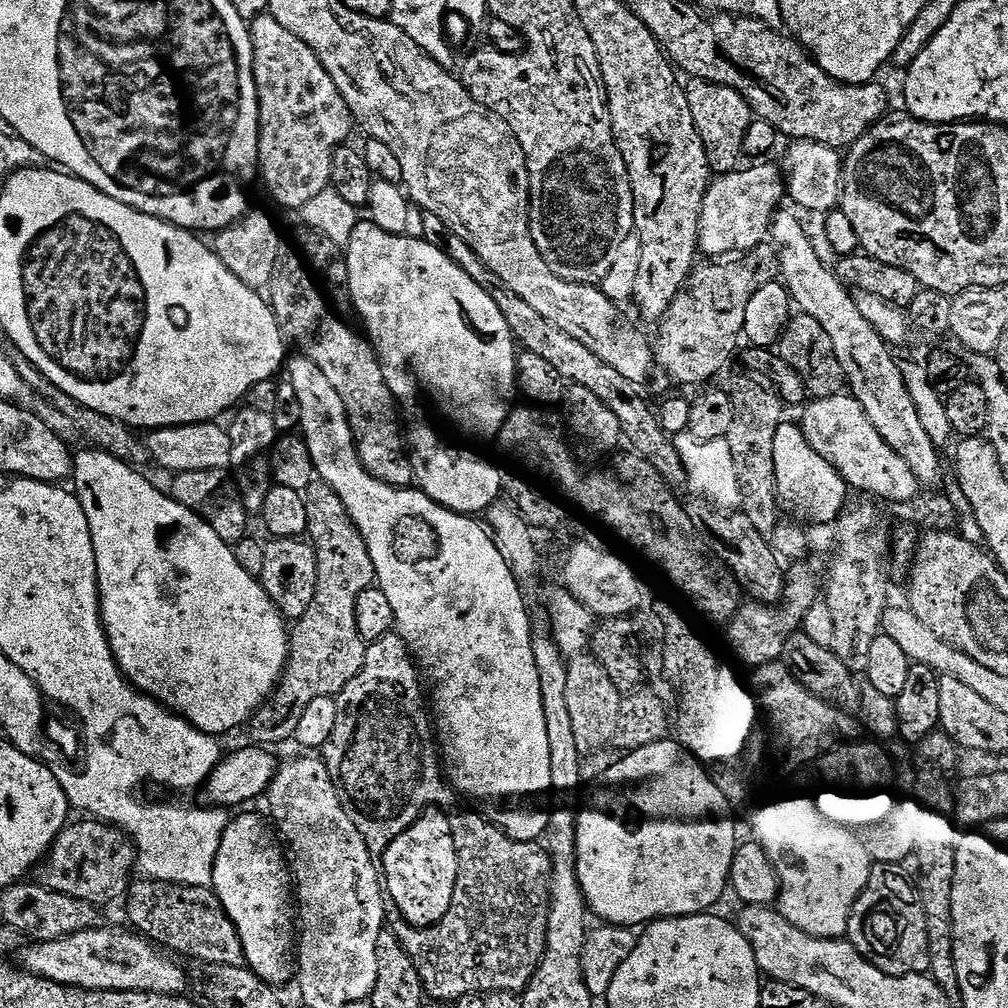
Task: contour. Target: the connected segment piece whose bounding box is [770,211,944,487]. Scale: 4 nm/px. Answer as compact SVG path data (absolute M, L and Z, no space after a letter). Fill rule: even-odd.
M783 212L773 219L770 236L773 241L776 239L782 280L795 307L803 315L814 318L830 336L841 373L847 383L848 380L851 383L851 395L866 410L883 440L906 461L922 486L940 483L944 476L941 451L932 442L919 417L917 402L907 388L905 371L901 370L892 354L891 345L882 339L859 310L857 297L850 291L849 285L833 269L831 272L824 265L807 230L790 213Z

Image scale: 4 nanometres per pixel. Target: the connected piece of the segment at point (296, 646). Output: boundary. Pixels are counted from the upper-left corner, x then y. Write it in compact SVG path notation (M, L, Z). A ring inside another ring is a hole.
M314 482L303 497L306 536L316 551L318 562L316 597L308 613L295 621L290 632L288 665L284 667L276 691L257 712L268 716L268 724L260 724L256 714L250 722L251 737L260 746L272 746L272 736L276 736L276 746L291 741L310 702L327 696L336 698L362 670L364 662L366 642L358 634L356 607L360 595L376 584L374 562L341 499L324 483ZM280 724L284 724L288 732L284 732ZM260 728L264 728L264 732L260 732ZM280 732L284 732L284 736L280 736Z

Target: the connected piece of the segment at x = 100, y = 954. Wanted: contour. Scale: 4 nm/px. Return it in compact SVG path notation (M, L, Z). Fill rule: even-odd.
M101 926L92 928L89 932L79 932L74 936L67 936L61 940L33 943L22 953L23 971L32 972L35 976L41 976L50 982L58 982L71 988L94 992L153 992L167 996L183 996L189 991L187 989L188 976L175 964L177 961L171 955L165 954L157 945L145 940L139 934L131 931L128 931L129 933L114 932L112 929L106 928Z

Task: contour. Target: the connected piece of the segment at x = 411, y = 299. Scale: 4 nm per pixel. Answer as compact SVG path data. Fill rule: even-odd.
M360 222L353 232L346 247L346 259L349 272L349 291L352 294L352 308L355 315L360 315L364 319L367 339L376 350L376 357L380 360L380 369L384 375L388 389L401 405L412 404L417 400L436 421L428 429L420 428L416 436L420 441L416 444L416 456L414 452L414 480L422 491L430 497L436 504L441 504L444 508L449 508L452 512L459 512L461 516L469 518L475 517L475 512L484 512L501 495L500 471L495 464L488 461L488 443L492 439L499 437L508 423L512 404L512 391L515 393L518 388L518 373L516 361L518 359L518 345L516 337L512 335L512 330L502 310L498 310L498 302L491 296L489 289L480 285L466 274L451 260L450 257L434 246L430 241L414 236L395 236L386 230L382 230L371 222Z

